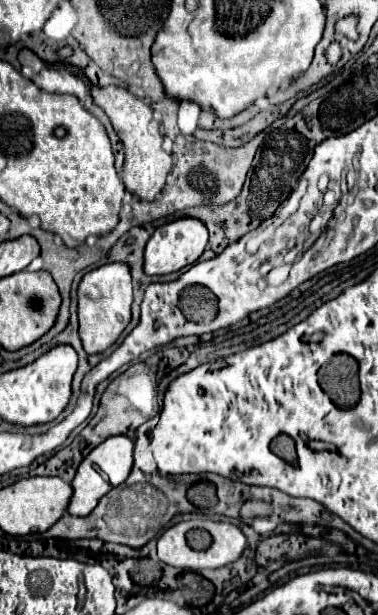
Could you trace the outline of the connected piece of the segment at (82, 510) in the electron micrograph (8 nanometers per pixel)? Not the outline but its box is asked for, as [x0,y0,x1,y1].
[67,436,133,516]

